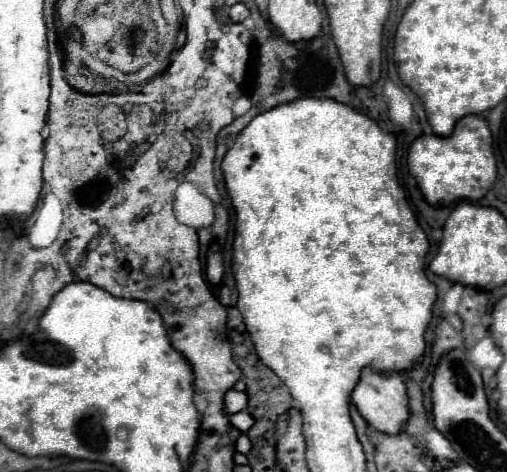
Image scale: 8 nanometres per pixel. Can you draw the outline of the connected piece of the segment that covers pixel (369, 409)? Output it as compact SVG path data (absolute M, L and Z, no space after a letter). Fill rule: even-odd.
M364 369L360 383L352 391L352 403L356 403L360 415L368 421L370 429L384 431L386 435L398 435L400 427L408 423L408 389L400 375L380 375L372 369Z

